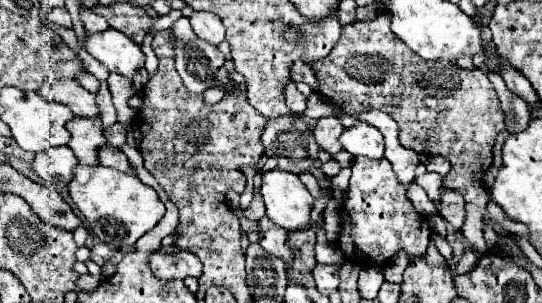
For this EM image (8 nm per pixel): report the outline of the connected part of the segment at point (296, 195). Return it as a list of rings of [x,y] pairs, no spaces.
[[[268,170],[262,176],[260,188],[266,204],[266,214],[282,228],[304,228],[310,224],[314,198],[292,172]]]

